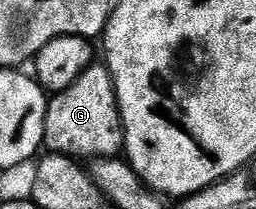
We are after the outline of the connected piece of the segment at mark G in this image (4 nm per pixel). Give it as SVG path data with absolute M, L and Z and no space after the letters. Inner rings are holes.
M104 63L89 65L67 90L56 93L49 100L45 115L44 147L50 153L62 156L91 156L90 158L113 158L124 149L125 123L121 121L121 107L113 85L113 75Z

